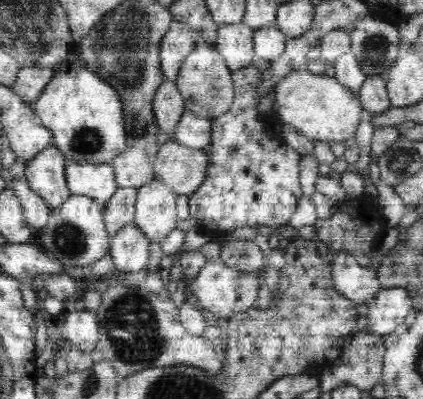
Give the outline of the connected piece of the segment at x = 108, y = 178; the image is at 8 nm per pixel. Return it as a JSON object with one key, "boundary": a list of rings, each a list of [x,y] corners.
{"boundary":[[[68,161],[65,174],[72,194],[91,197],[103,207],[119,188],[113,163],[79,164]]]}

